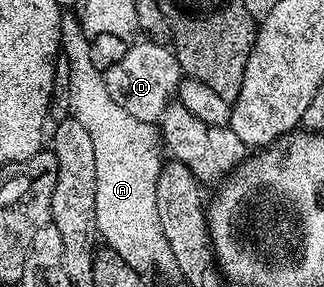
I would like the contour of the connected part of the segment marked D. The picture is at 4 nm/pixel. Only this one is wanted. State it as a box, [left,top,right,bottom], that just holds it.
[103,38,182,126]

